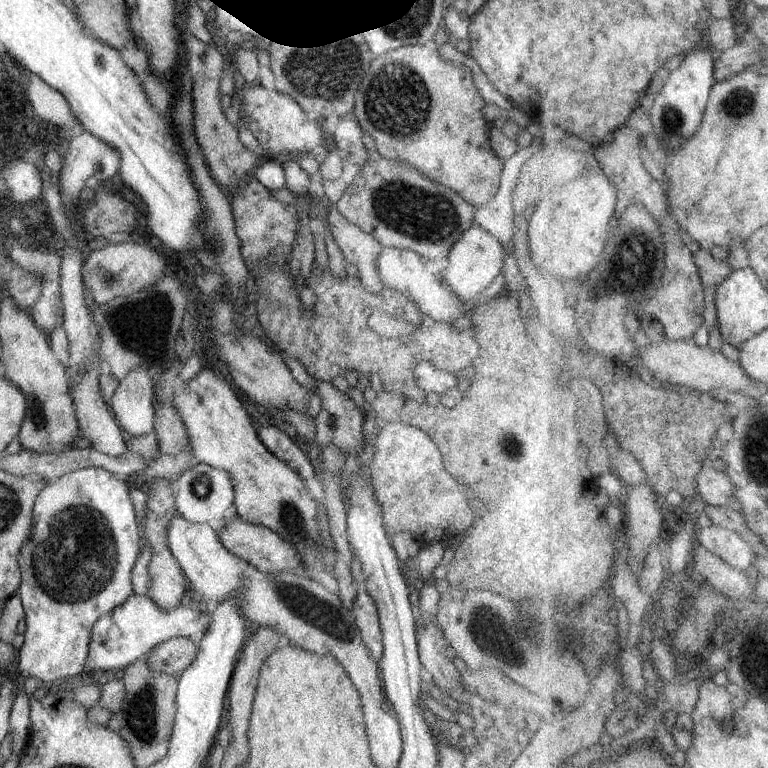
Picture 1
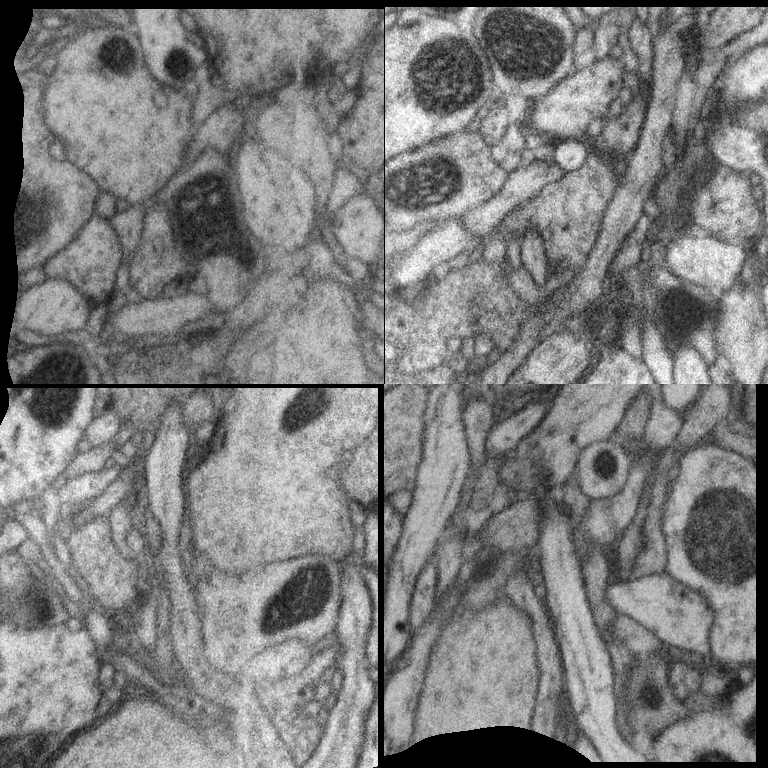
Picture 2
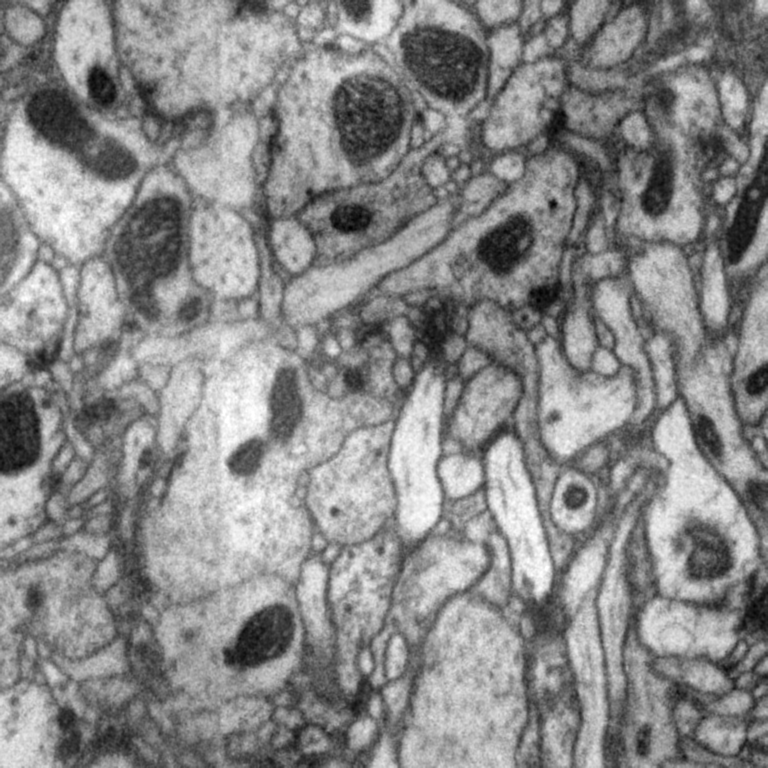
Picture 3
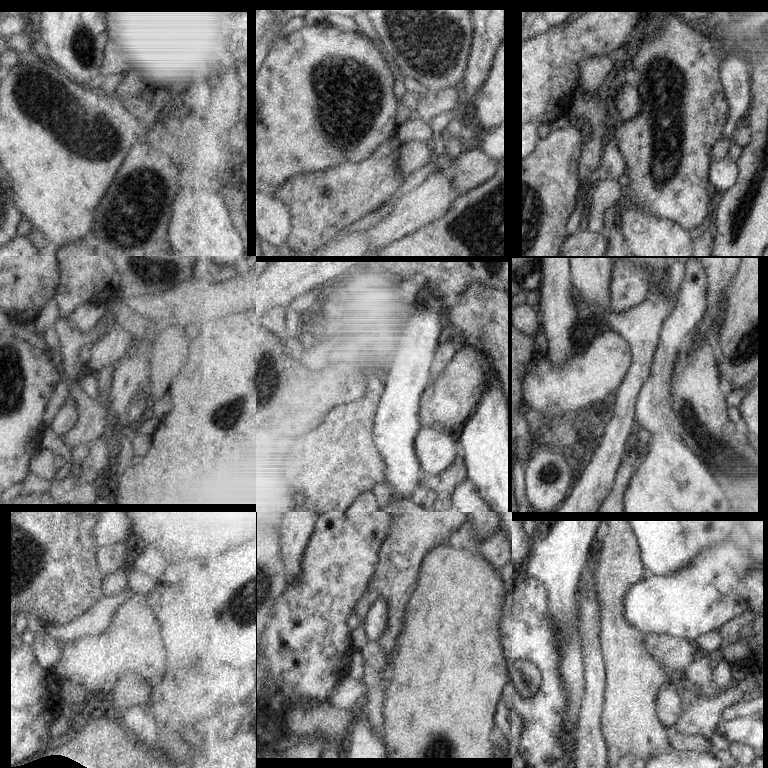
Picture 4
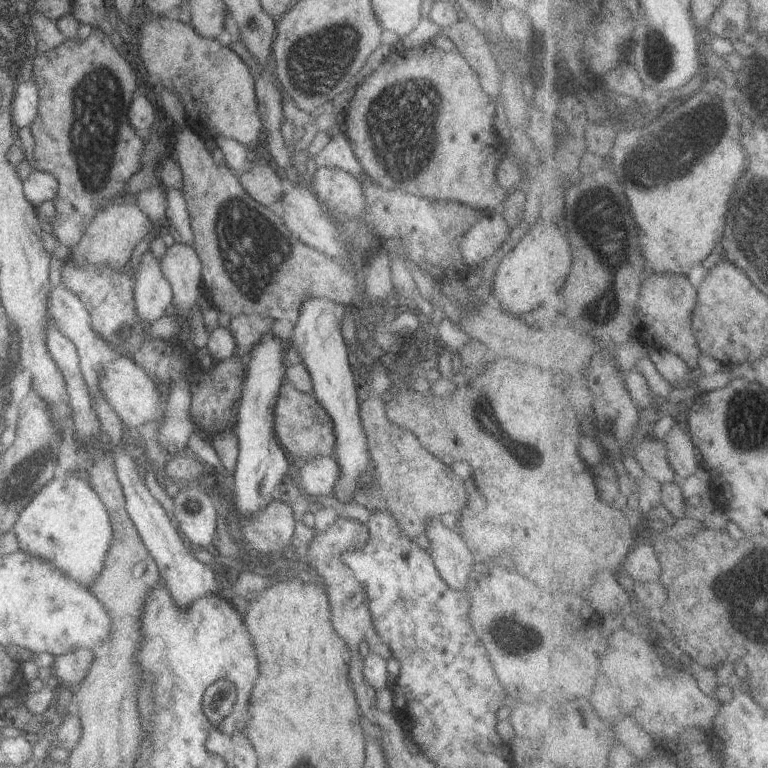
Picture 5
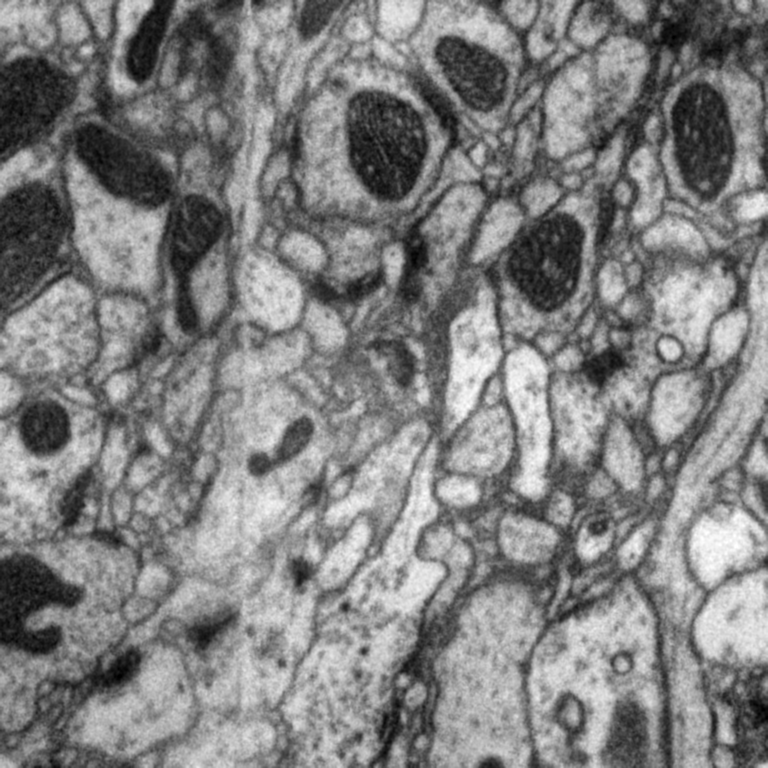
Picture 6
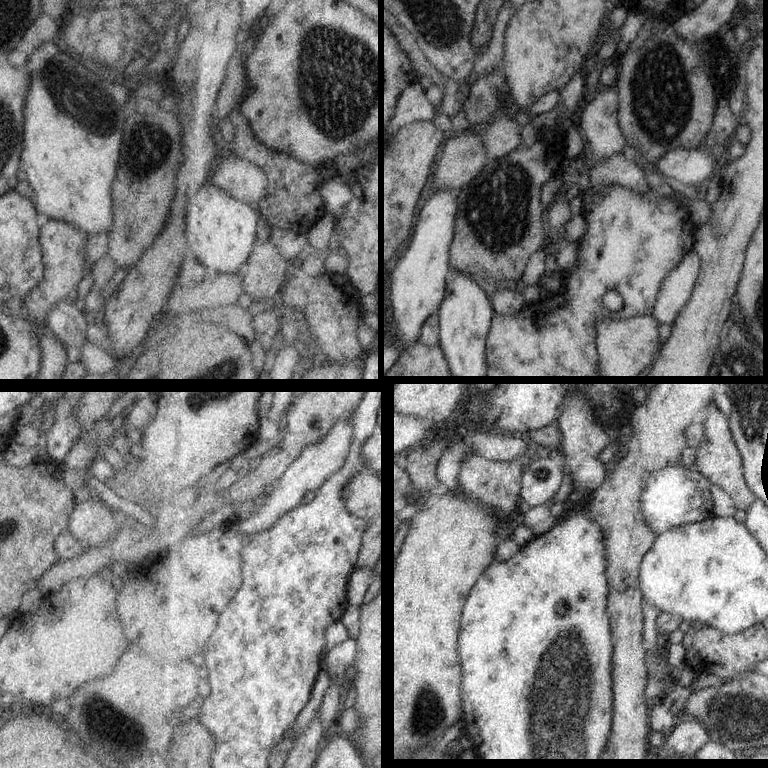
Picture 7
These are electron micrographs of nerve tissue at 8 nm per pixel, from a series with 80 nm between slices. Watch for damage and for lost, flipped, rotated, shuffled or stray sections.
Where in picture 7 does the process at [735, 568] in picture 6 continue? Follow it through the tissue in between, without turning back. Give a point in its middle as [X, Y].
[677, 496]

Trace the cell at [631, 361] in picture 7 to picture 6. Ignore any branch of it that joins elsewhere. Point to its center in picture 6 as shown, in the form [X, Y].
[677, 402]

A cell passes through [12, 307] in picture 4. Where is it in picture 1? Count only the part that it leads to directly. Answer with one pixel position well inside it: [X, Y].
[743, 306]

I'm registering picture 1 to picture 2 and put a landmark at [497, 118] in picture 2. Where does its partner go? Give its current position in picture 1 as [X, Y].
[345, 141]

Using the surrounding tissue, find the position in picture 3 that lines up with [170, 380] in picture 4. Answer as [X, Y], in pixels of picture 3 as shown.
[186, 423]

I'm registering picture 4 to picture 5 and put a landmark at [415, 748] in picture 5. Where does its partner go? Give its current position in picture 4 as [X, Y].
[333, 704]

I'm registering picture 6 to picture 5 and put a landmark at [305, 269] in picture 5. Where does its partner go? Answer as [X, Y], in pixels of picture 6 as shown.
[487, 285]

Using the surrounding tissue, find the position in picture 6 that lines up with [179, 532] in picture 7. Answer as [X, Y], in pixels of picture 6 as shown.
[248, 589]

